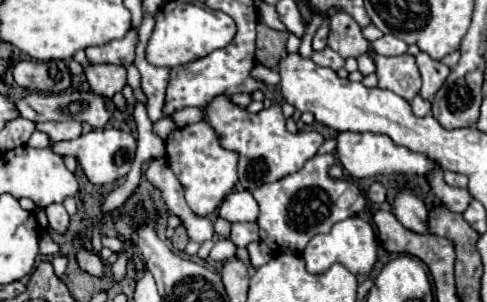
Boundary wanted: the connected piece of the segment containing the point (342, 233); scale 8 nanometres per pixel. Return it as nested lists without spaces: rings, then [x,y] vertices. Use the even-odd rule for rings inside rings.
[[[349,217],[333,225],[329,233],[319,233],[317,237],[313,237],[301,255],[307,263],[309,273],[325,273],[333,263],[341,263],[355,275],[367,275],[377,261],[377,239],[373,227],[367,221],[363,221],[361,217]]]

